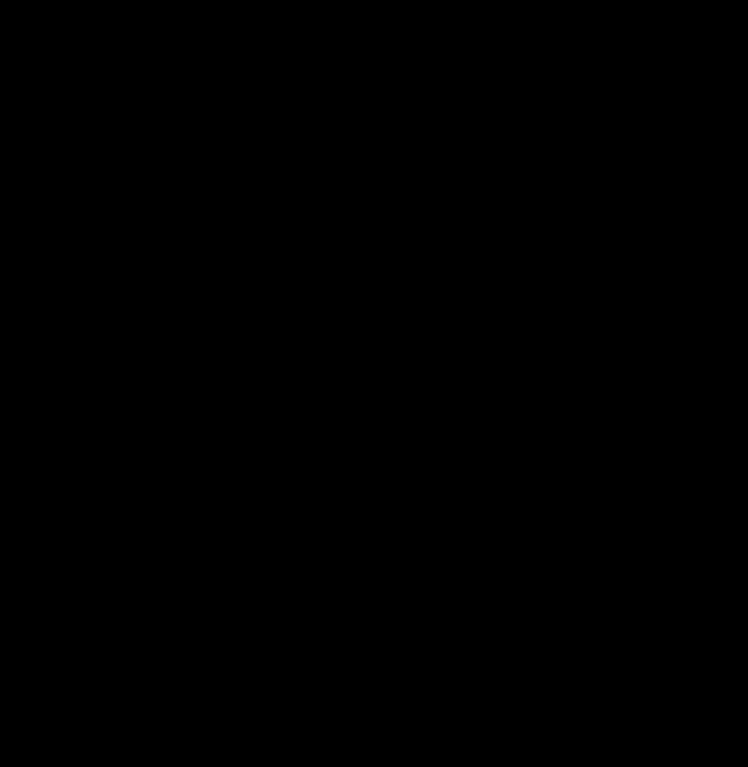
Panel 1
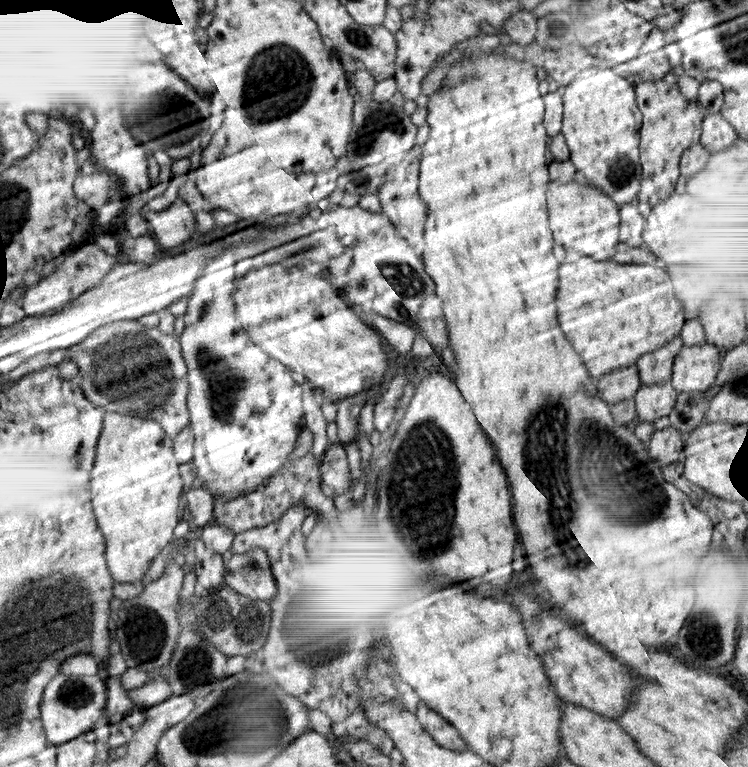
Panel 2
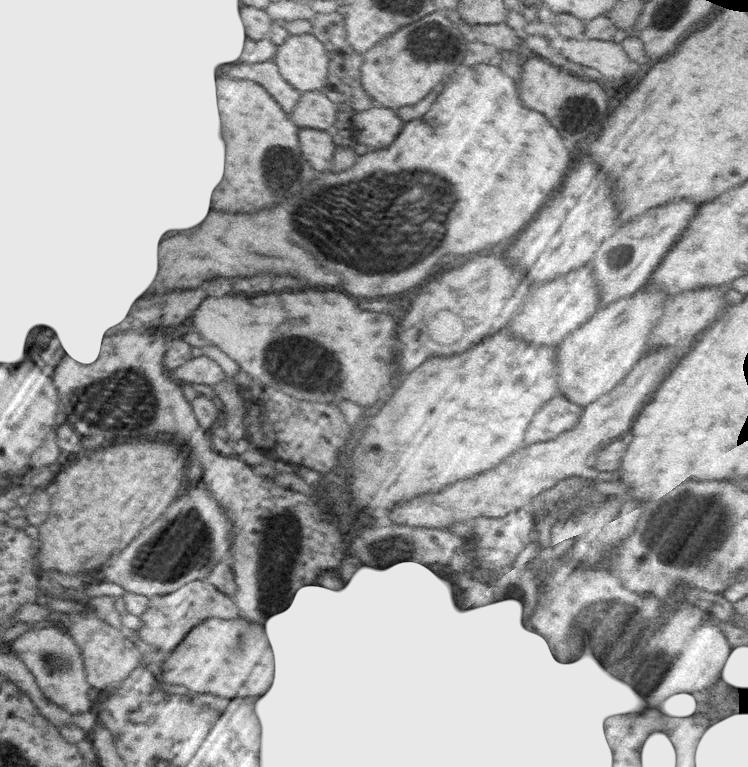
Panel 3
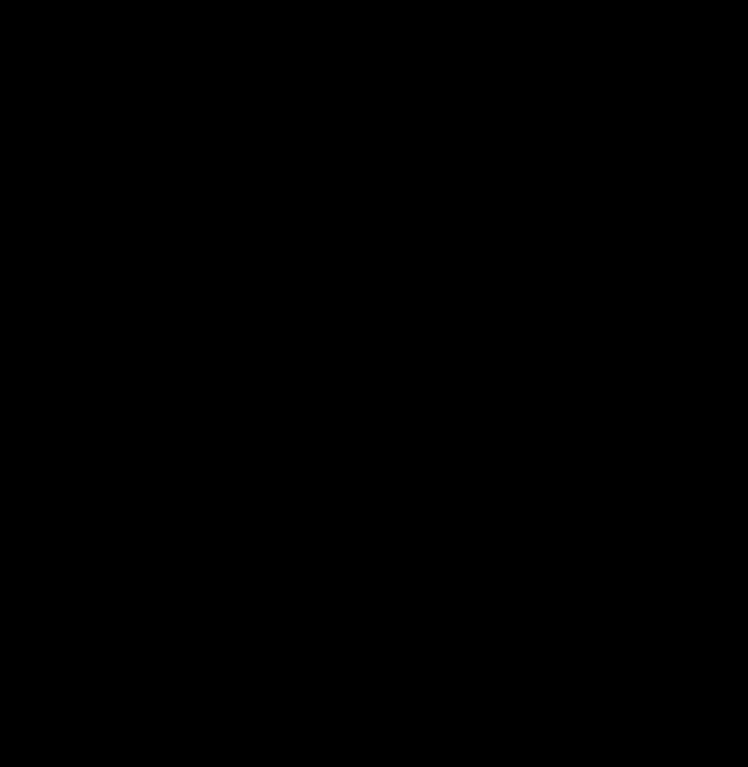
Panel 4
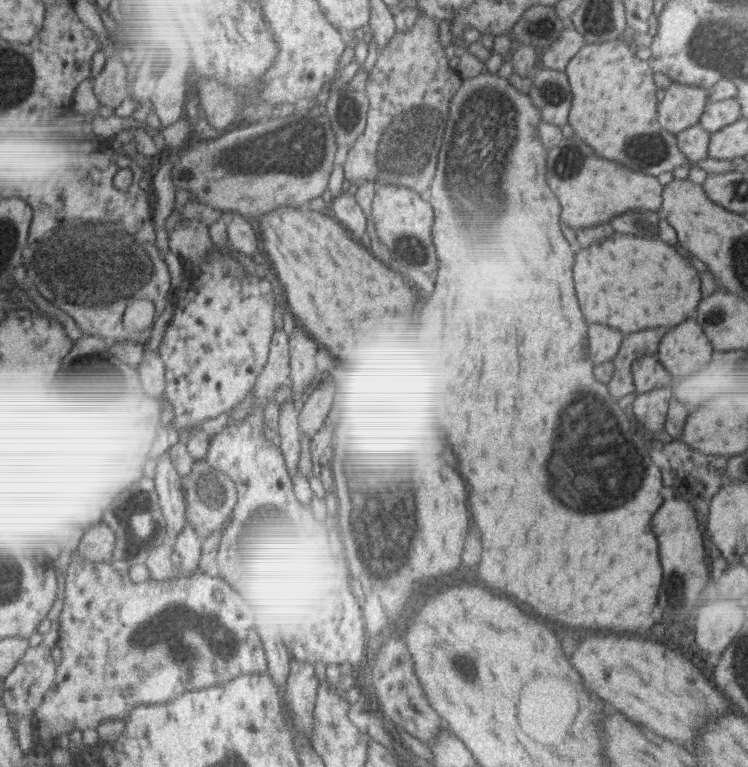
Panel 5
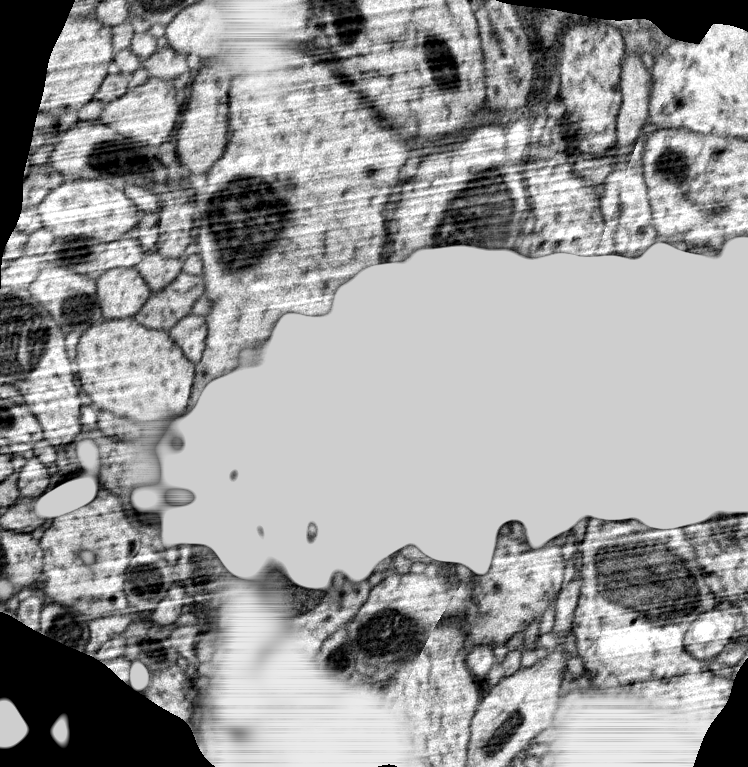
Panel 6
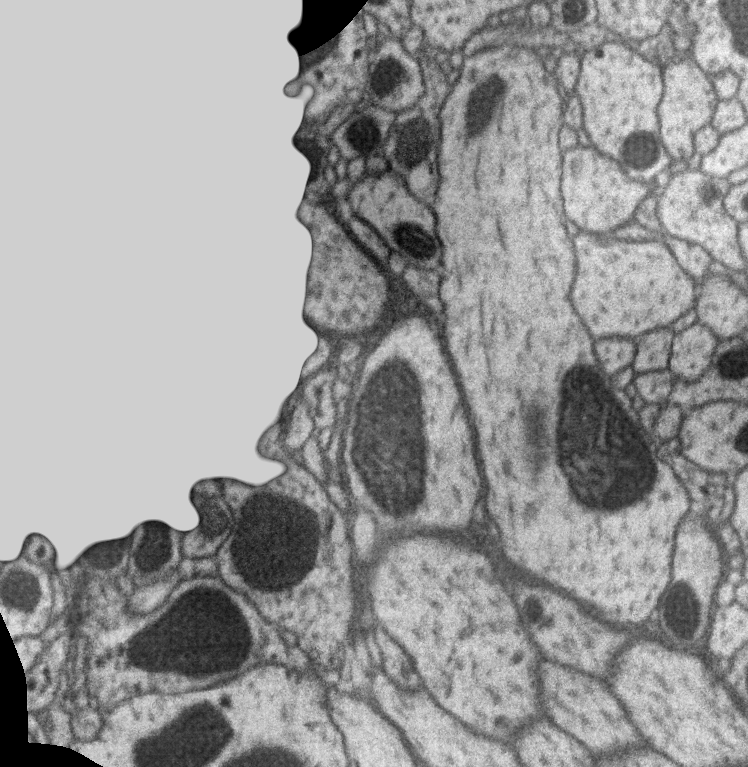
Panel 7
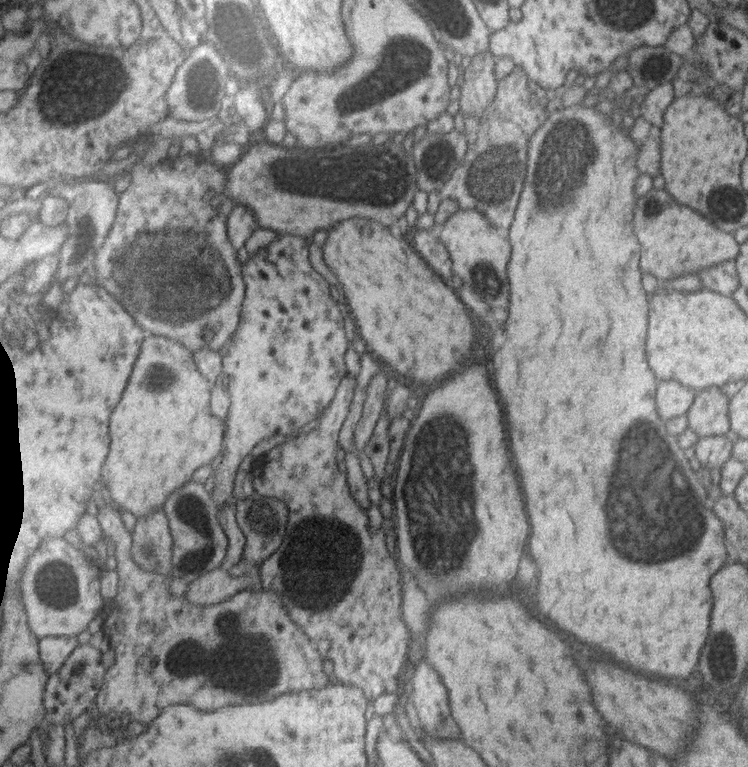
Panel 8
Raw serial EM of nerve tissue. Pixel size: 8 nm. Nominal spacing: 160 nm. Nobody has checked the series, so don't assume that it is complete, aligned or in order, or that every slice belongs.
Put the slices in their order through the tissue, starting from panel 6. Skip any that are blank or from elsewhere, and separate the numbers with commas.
6, 5, 8, 7, 2, 3

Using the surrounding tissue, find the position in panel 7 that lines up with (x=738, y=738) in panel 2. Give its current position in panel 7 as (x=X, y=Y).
(x=714, y=720)

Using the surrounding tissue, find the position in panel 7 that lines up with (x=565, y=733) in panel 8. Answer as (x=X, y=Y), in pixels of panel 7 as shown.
(x=529, y=690)

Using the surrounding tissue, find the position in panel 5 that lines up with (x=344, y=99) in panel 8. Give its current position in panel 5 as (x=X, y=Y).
(x=255, y=77)

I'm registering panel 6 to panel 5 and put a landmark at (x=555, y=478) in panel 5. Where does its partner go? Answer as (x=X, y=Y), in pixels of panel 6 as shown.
(x=285, y=222)

